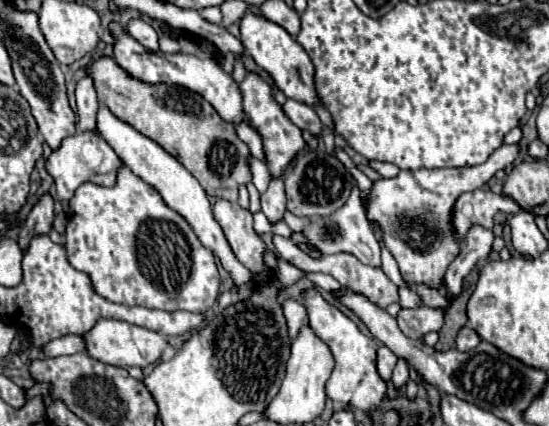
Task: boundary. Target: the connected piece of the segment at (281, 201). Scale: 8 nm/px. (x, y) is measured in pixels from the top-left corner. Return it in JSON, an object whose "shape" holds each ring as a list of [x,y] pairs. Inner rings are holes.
{"shape":[[[283,177],[271,179],[269,189],[261,195],[261,211],[269,217],[269,221],[279,221],[287,211],[287,199],[283,191]]]}

